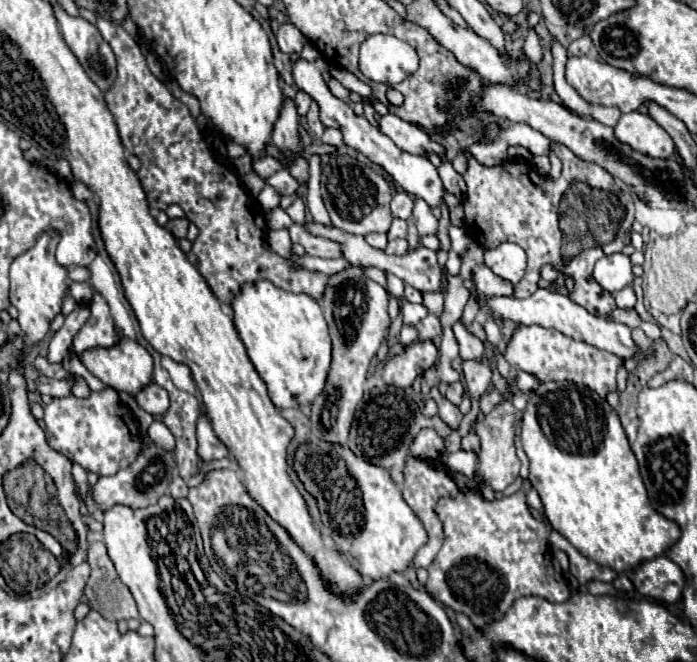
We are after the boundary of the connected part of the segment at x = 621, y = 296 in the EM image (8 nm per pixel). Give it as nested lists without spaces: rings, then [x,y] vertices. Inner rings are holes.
[[[626,286],[620,292],[616,292],[616,304],[618,304],[618,308],[634,308],[634,304],[636,304],[634,288]]]

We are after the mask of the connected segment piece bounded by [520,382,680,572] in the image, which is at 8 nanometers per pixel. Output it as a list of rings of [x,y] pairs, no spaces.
[[[544,382],[524,410],[520,440],[530,460],[532,486],[542,498],[552,528],[586,558],[616,572],[626,572],[646,560],[662,556],[678,542],[678,524],[656,512],[648,500],[636,456],[628,444],[618,414],[594,390],[574,382]]]

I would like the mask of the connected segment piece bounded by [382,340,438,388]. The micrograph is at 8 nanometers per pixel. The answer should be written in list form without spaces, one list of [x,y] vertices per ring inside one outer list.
[[[430,340],[416,342],[416,344],[408,346],[402,356],[394,356],[384,364],[382,378],[388,384],[406,388],[414,382],[414,378],[418,374],[422,374],[436,362],[436,354],[438,354],[438,350]]]

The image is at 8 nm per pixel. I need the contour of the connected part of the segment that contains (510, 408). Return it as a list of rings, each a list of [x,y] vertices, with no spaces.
[[[504,396],[502,402],[490,414],[486,414],[484,422],[476,424],[476,434],[482,440],[478,474],[484,482],[492,486],[494,492],[504,492],[508,484],[512,484],[520,472],[520,460],[516,456],[516,446],[514,446],[514,438],[520,428],[520,418],[522,418],[522,412],[516,410],[516,406]]]

